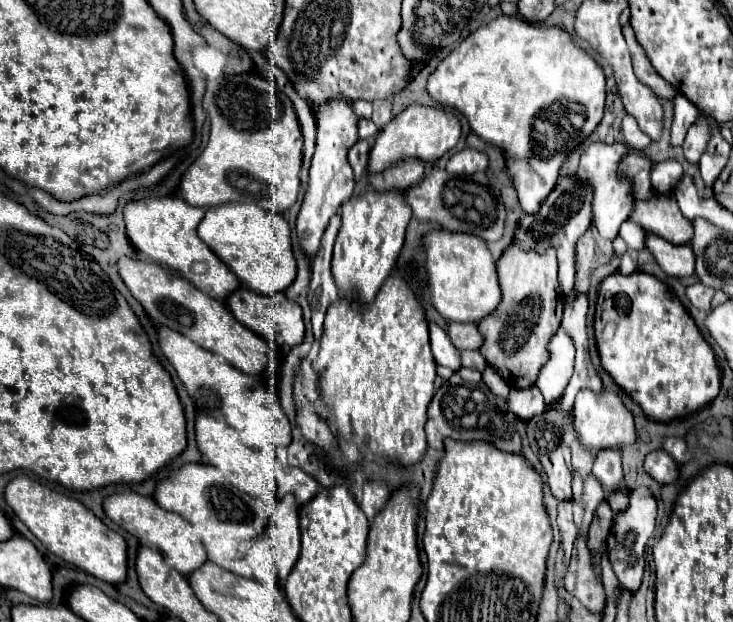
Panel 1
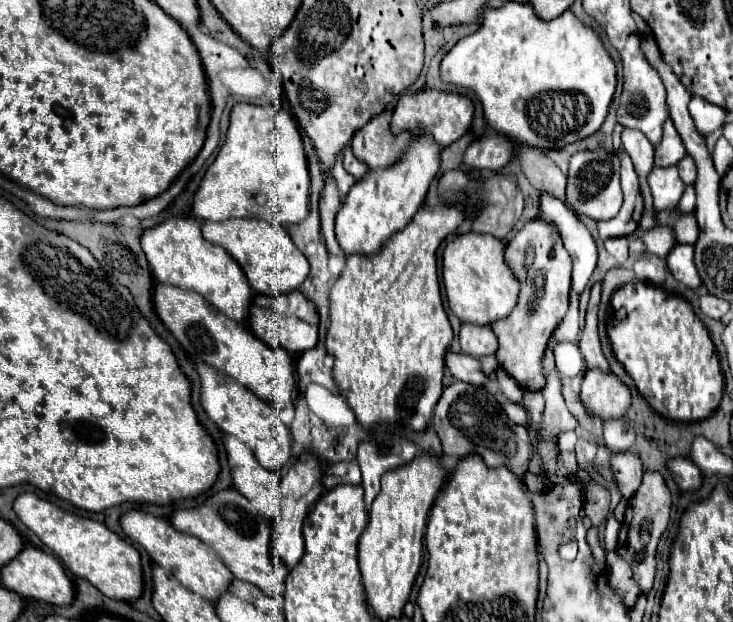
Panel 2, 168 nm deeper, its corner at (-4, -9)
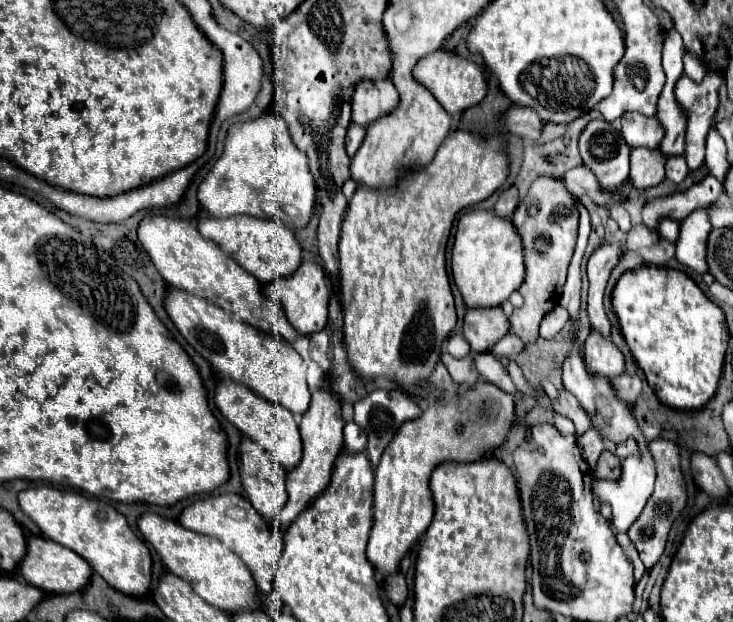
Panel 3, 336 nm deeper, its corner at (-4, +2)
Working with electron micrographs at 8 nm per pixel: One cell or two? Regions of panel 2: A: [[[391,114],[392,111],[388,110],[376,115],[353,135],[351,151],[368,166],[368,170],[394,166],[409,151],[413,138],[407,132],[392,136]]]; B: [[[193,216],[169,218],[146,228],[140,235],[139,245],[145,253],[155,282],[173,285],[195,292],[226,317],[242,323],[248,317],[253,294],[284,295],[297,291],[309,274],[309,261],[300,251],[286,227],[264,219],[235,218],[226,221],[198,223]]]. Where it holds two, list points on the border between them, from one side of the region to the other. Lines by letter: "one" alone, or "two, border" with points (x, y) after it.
A: one
B: two, border (201, 223), (201, 236), (219, 246), (239, 266), (249, 287), (254, 292)

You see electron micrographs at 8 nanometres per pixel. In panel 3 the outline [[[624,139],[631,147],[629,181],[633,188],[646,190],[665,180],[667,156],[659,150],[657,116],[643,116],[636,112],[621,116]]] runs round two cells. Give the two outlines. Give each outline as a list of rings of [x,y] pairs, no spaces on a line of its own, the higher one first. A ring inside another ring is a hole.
[[[636,112],[621,116],[622,131],[628,147],[659,148],[659,132],[656,138],[656,127],[659,130],[657,116],[643,116]]]
[[[659,148],[631,149],[629,181],[633,188],[646,190],[664,182],[666,160],[667,156]]]

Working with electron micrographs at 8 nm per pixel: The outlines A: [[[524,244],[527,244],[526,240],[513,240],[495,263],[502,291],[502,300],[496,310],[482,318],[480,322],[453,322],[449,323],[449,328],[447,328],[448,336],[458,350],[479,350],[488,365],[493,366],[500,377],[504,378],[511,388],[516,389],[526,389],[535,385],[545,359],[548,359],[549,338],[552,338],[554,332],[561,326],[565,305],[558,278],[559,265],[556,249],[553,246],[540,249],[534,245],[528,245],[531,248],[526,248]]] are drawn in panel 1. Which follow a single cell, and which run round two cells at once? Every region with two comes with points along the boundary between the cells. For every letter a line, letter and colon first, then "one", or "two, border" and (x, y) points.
A: two, border (477, 323), (476, 325), (483, 337), (483, 342), (479, 349)

